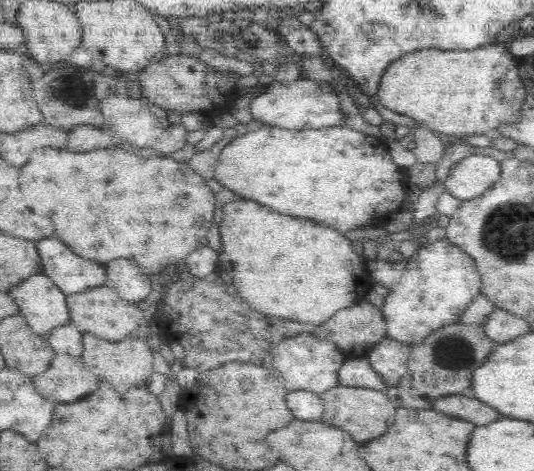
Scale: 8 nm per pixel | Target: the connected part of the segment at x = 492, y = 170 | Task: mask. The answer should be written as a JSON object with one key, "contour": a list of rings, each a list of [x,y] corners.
{"contour":[[[470,154],[452,166],[445,180],[446,191],[466,201],[484,194],[498,182],[499,160],[482,154]]]}

